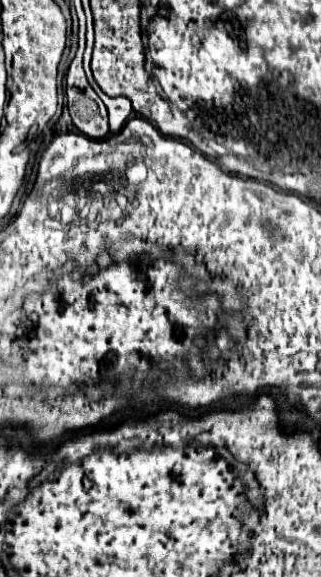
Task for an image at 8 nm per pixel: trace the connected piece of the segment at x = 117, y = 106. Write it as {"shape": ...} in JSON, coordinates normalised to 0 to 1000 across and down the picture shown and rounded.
{"shape":[[[283,139],[283,146],[290,146],[290,153],[296,153],[302,163],[308,163],[308,170],[327,177],[327,184],[333,184],[333,191],[340,191],[340,218],[346,218],[346,232],[364,232],[364,229],[383,222],[383,215],[396,211],[396,205],[408,201],[408,194],[414,194],[408,177],[402,177],[396,170],[383,170],[383,166],[346,170],[346,166],[321,163],[321,159],[302,153],[302,146],[296,146],[290,139]]]}

